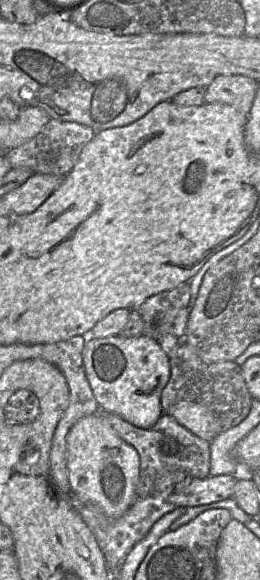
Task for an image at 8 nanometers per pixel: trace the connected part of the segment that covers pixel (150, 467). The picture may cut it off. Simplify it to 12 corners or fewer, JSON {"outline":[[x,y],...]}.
{"outline":[[168,414],[141,429],[104,416],[138,452],[137,498],[160,471],[210,476],[210,442]]}

